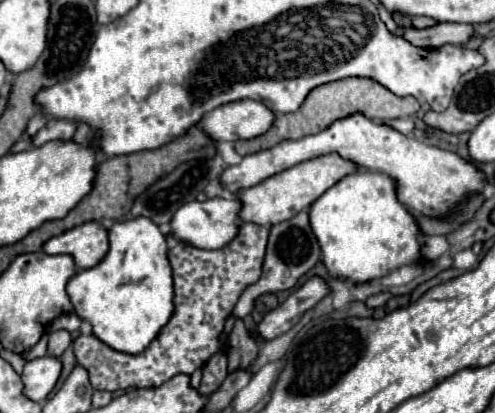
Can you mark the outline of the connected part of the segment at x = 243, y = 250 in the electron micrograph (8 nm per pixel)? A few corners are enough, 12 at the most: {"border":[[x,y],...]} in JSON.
{"border":[[268,226],[222,250],[168,252],[174,316],[148,350],[78,336],[96,390],[154,388],[202,368],[262,274]]}

